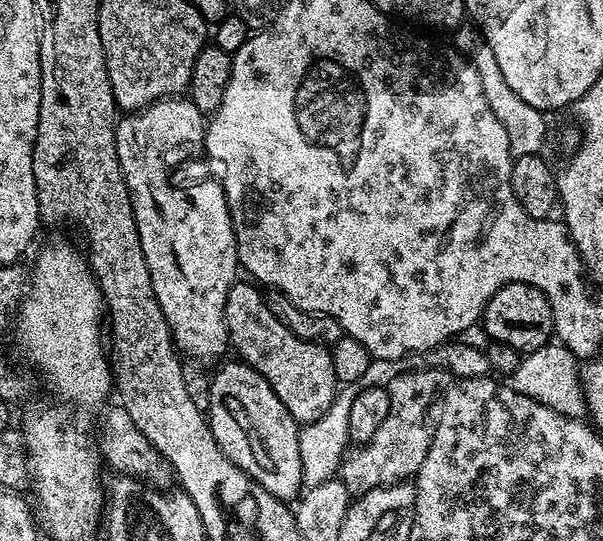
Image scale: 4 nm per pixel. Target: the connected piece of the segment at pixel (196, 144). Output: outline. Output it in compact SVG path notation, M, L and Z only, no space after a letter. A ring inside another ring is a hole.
M175 96L154 102L145 110L119 117L114 131L116 152L122 175L126 177L126 187L130 193L136 228L140 244L144 248L144 260L152 276L156 300L168 320L175 347L187 359L197 360L202 364L206 364L209 358L221 359L221 354L228 350L230 334L226 330L224 304L228 292L234 287L240 274L234 225L230 222L230 209L226 203L226 194L222 191L221 181L198 182L195 186L184 187L183 190L170 183L170 169L177 162L182 162L185 158L192 157L197 150L203 149L207 125L207 119L200 112L200 108L196 108L196 104L192 104L189 97Z

